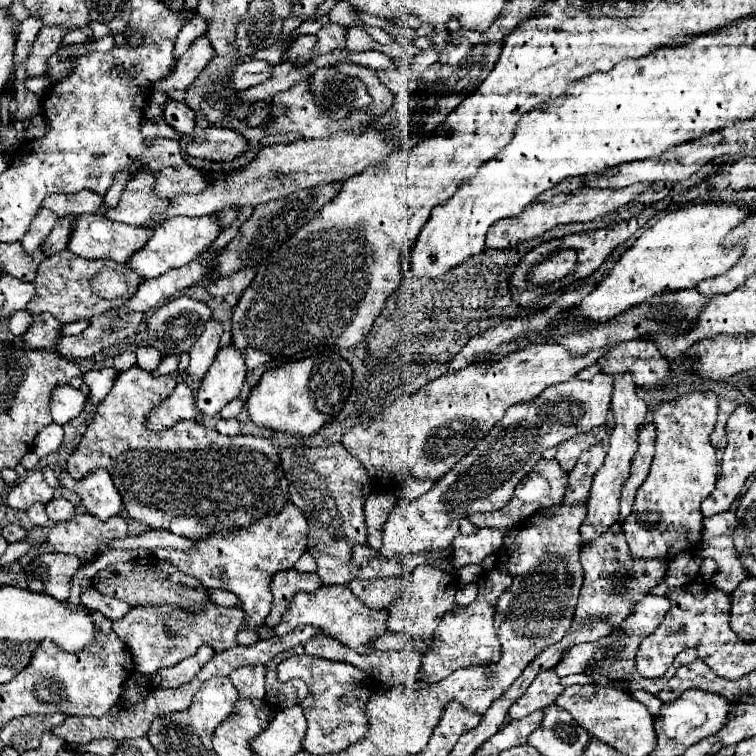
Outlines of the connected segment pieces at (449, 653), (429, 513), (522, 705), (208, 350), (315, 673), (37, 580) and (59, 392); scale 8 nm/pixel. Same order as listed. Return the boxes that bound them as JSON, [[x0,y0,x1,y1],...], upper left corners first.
[[416,571,512,683],[354,373,612,565],[508,669,564,719],[186,319,224,381],[278,655,370,753],[26,553,82,601],[50,385,84,425]]

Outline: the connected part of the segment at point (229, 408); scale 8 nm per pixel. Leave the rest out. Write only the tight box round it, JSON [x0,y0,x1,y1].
[220,397,244,419]

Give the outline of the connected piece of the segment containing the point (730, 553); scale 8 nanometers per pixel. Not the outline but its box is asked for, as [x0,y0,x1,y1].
[698,537,748,595]

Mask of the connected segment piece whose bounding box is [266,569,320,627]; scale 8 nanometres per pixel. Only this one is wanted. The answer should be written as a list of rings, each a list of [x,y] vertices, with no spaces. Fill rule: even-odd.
[[[296,569],[276,573],[274,581],[272,581],[274,601],[272,601],[272,611],[266,617],[266,625],[276,627],[280,623],[282,613],[288,609],[290,599],[298,591],[316,591],[318,587],[320,587],[320,577],[316,573],[302,573]]]

